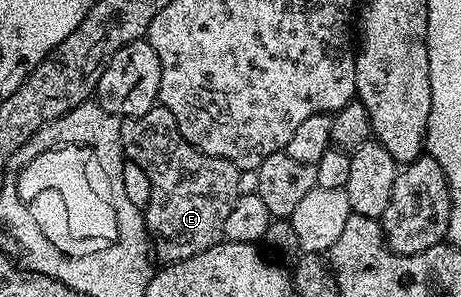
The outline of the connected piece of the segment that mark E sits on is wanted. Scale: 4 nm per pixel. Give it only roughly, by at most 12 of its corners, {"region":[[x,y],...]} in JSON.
{"region":[[158,104],[122,119],[122,157],[149,176],[154,257],[223,238],[239,167],[193,148]]}

